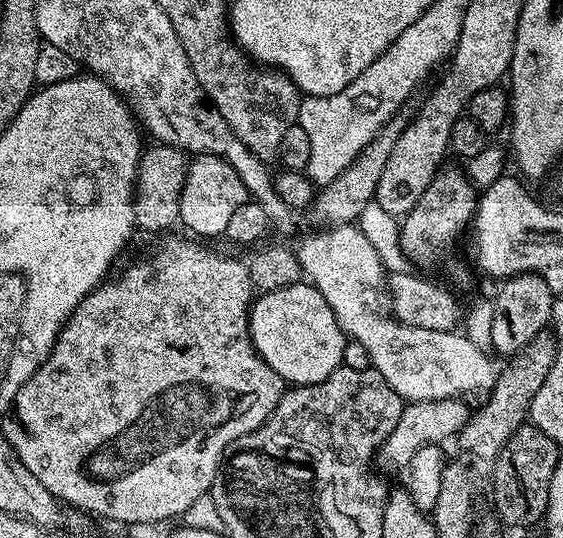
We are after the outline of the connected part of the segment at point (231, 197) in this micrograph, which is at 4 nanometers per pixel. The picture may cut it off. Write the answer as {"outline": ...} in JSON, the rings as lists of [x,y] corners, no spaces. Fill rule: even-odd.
{"outline":[[[214,154],[196,155],[189,163],[187,180],[183,184],[180,225],[185,225],[190,230],[186,230],[190,235],[202,239],[220,239],[225,233],[229,217],[239,209],[239,204],[250,201],[250,198],[239,172],[231,168],[228,160]]]}

